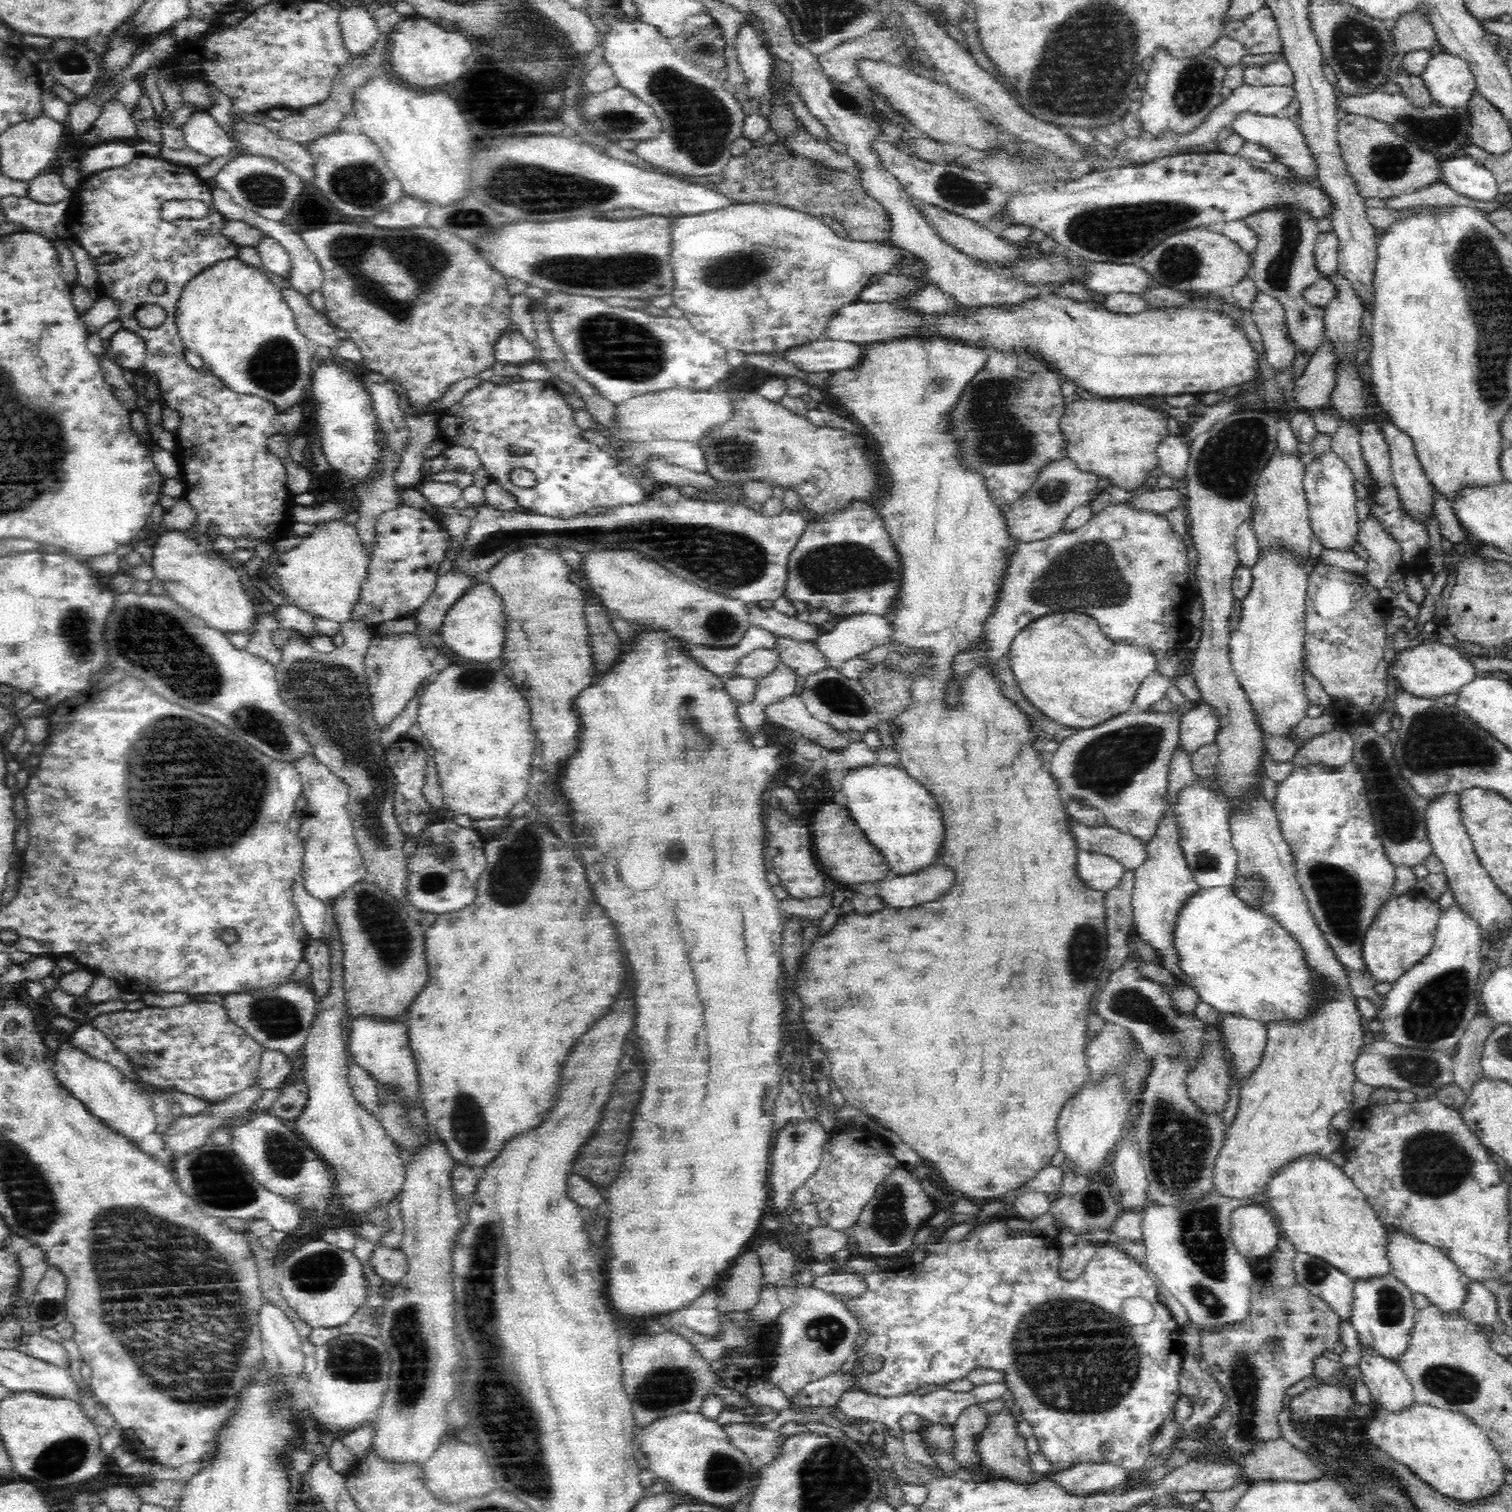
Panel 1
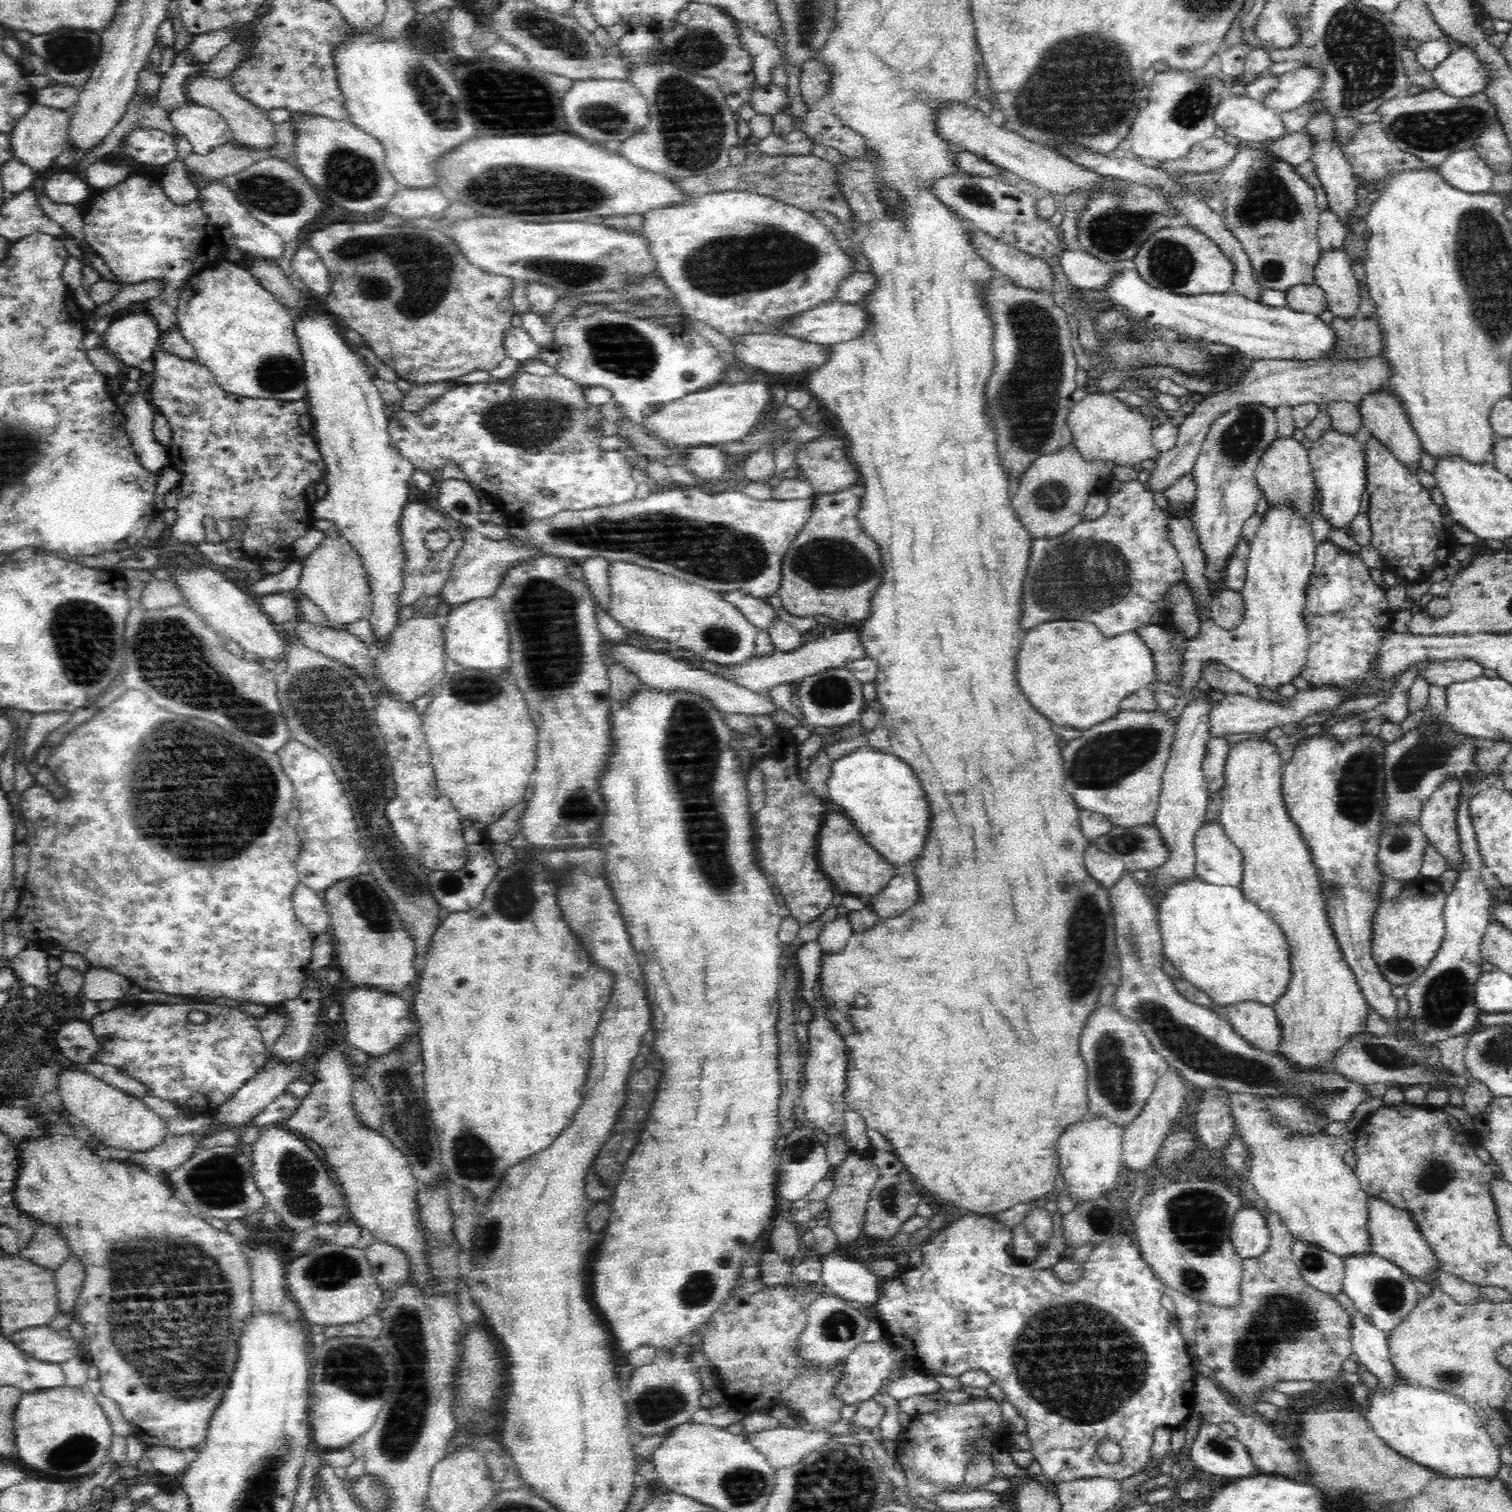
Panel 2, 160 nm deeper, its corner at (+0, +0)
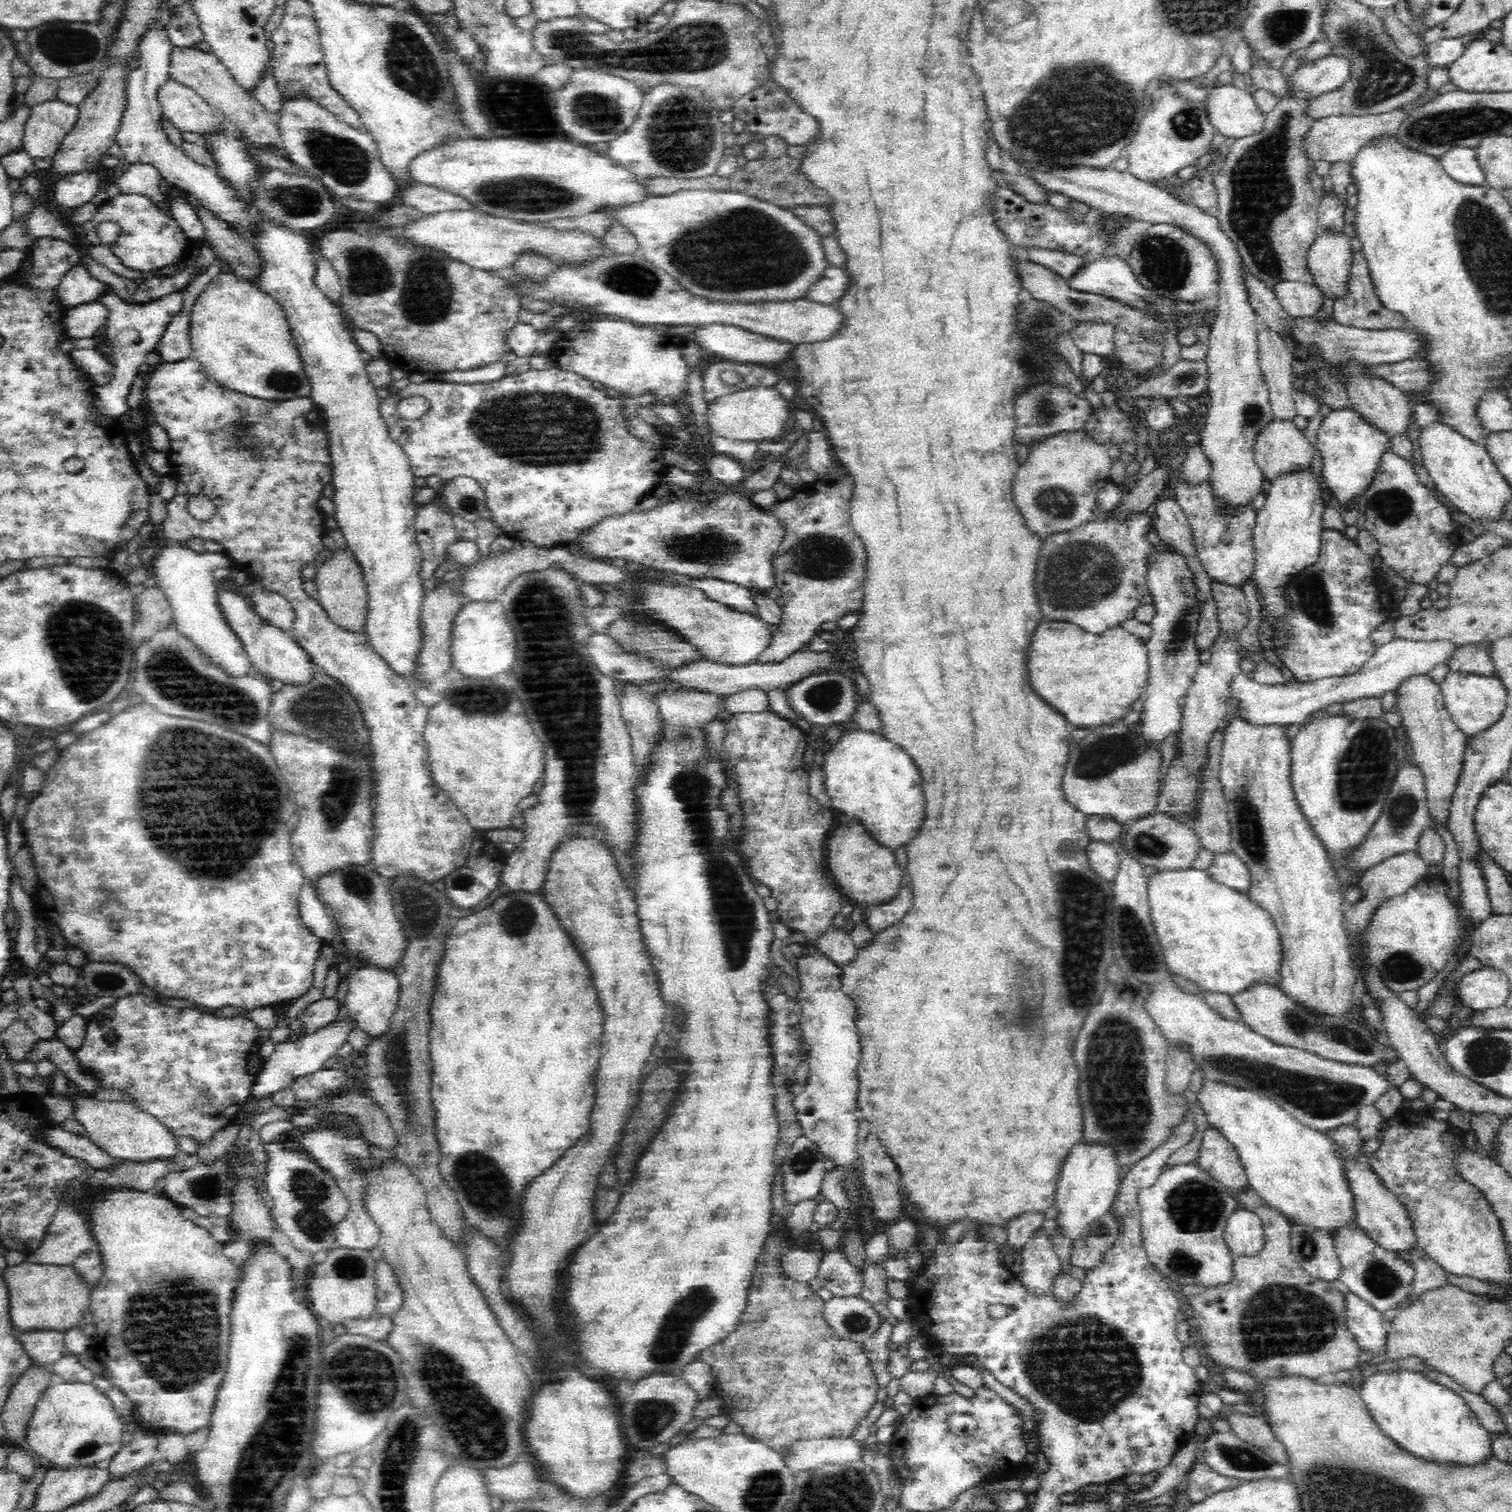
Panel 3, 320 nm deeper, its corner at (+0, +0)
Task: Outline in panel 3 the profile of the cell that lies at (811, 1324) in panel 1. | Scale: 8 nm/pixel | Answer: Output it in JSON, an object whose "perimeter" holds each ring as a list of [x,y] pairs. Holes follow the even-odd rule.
{"perimeter":[[[861,1296],[833,1297],[823,1304],[824,1321],[841,1341],[864,1342],[883,1321]]]}

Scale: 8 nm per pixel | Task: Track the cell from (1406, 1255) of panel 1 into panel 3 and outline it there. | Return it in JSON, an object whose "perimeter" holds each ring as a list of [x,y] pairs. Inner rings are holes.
{"perimeter":[[[1340,1126],[1338,1128],[1324,1131],[1334,1141],[1344,1146],[1347,1158],[1347,1171],[1350,1178],[1351,1190],[1355,1195],[1355,1208],[1357,1213],[1357,1224],[1368,1238],[1371,1238],[1380,1249],[1386,1251],[1409,1252],[1419,1248],[1418,1239],[1412,1220],[1407,1215],[1406,1208],[1396,1199],[1390,1191],[1381,1186],[1377,1176],[1371,1172],[1368,1162],[1368,1154],[1362,1154],[1360,1148],[1365,1140],[1361,1138],[1356,1126]]]}

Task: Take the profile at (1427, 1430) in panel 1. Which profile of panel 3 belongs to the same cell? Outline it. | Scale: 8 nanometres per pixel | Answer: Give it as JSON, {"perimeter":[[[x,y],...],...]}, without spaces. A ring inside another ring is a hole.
{"perimeter":[[[1405,1369],[1376,1372],[1361,1382],[1360,1394],[1372,1420],[1378,1425],[1382,1434],[1388,1436],[1413,1457],[1420,1458],[1421,1461],[1466,1467],[1484,1464],[1486,1460],[1495,1456],[1490,1433],[1482,1427],[1464,1398],[1420,1372]]]}

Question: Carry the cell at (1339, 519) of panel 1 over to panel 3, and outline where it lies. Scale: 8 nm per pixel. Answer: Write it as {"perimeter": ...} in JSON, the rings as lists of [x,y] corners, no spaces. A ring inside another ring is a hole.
{"perimeter":[[[1355,409],[1331,410],[1324,415],[1317,430],[1315,448],[1322,460],[1321,476],[1329,492],[1336,499],[1337,508],[1349,508],[1351,499],[1368,490],[1381,456],[1388,450],[1390,438],[1375,426],[1369,425]]]}

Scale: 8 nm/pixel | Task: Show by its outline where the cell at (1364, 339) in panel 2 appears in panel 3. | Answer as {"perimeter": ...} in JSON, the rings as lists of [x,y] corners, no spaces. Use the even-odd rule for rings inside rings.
{"perimeter":[[[1354,252],[1350,293],[1346,299],[1334,301],[1333,319],[1340,325],[1366,330],[1404,328],[1404,319],[1386,310],[1376,297],[1372,279],[1362,252]]]}

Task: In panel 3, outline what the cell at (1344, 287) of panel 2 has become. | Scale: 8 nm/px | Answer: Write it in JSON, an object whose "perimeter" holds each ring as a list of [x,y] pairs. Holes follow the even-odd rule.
{"perimeter":[[[1324,231],[1314,241],[1308,254],[1308,269],[1313,276],[1313,285],[1332,301],[1349,296],[1351,272],[1355,254],[1350,238],[1344,233]]]}

